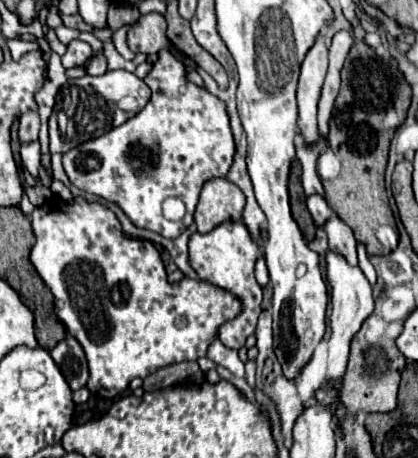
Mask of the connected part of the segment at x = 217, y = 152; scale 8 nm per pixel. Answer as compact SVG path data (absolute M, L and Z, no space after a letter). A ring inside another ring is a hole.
M162 50L158 53L158 61L144 77L144 83L152 91L148 105L124 125L64 153L62 165L66 175L78 189L116 203L136 227L144 227L160 233L162 237L176 239L176 235L180 235L182 229L186 229L194 221L192 215L202 185L214 177L226 177L226 173L230 171L236 145L226 113L226 103L222 99L216 99L216 95L212 95L208 89L190 83L186 77L186 67L170 51ZM166 197L178 197L184 201L186 217L182 221L168 221L162 215L162 201Z

